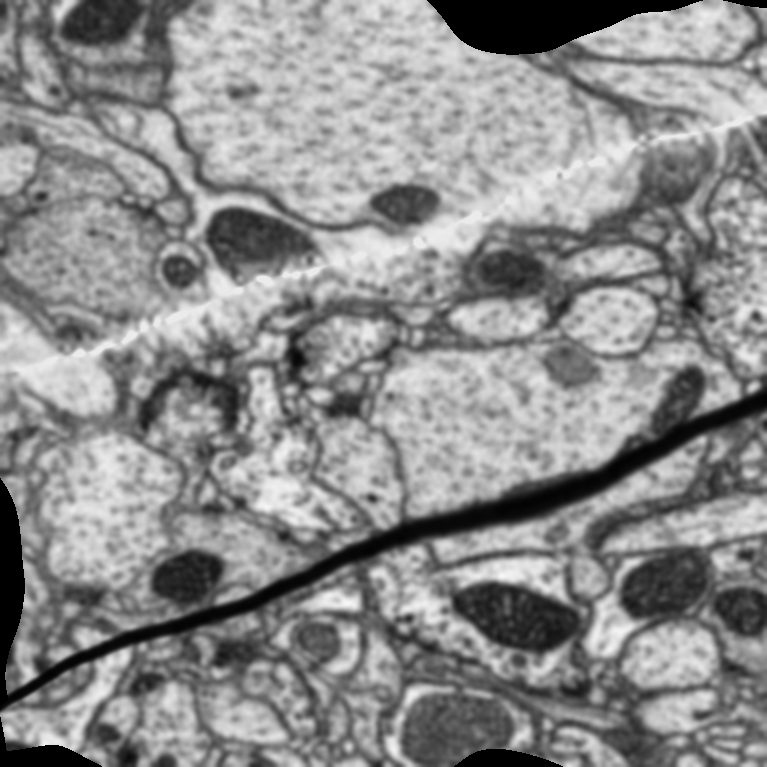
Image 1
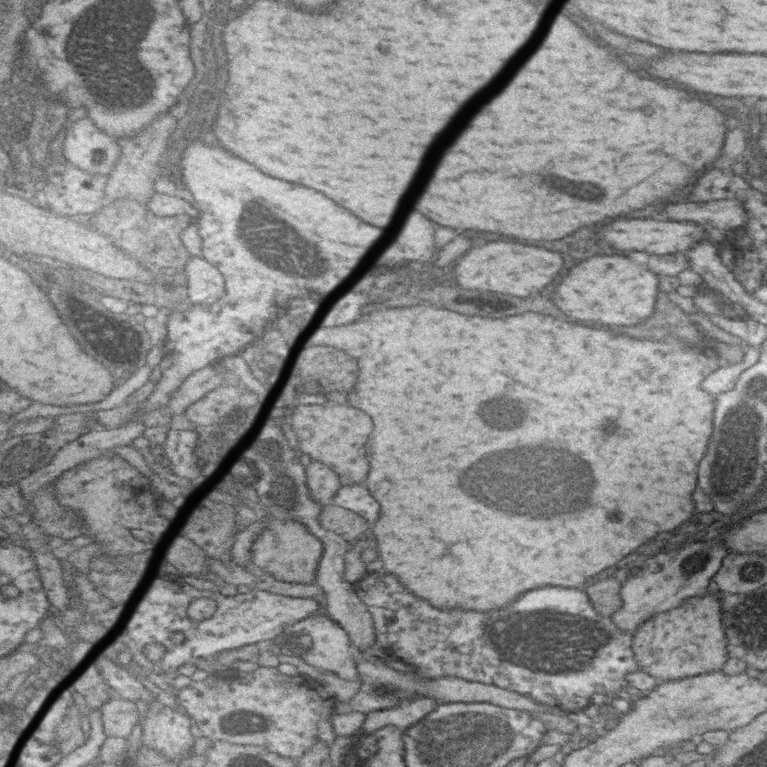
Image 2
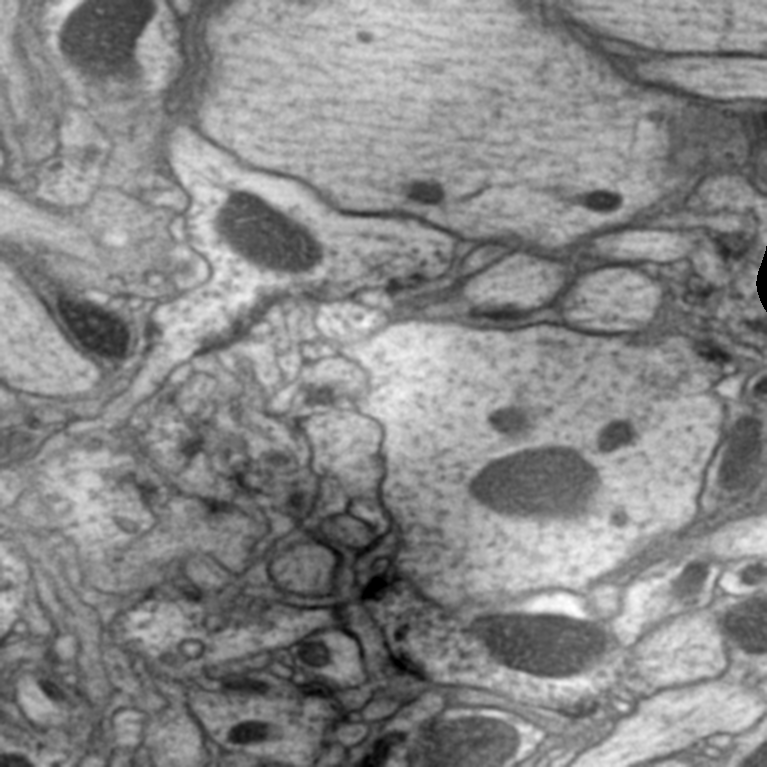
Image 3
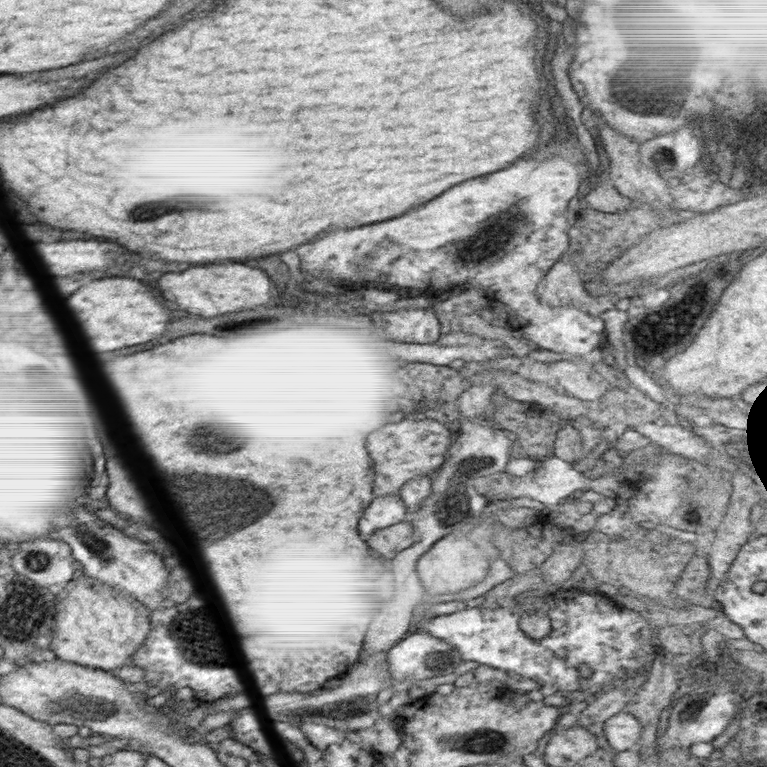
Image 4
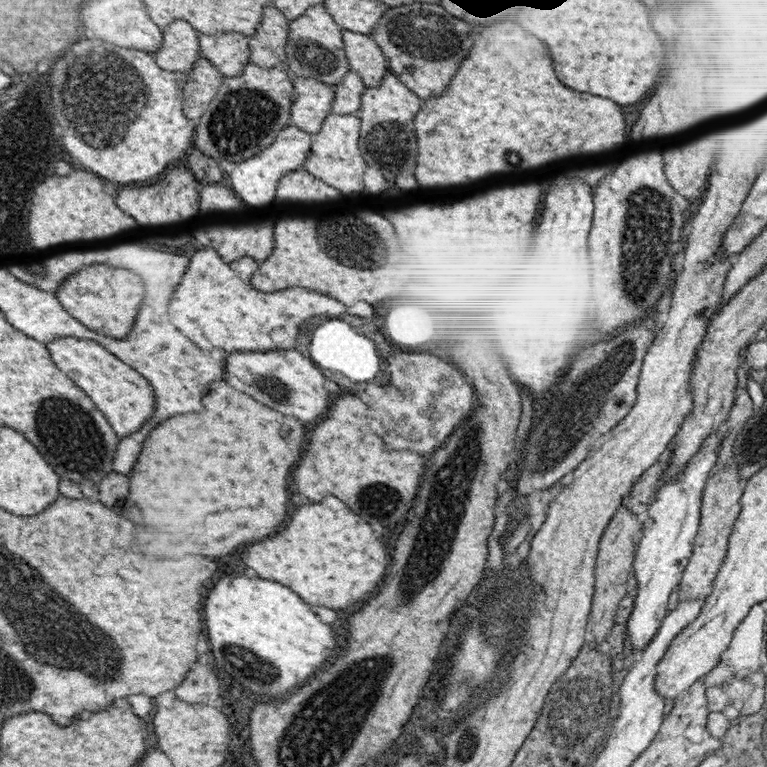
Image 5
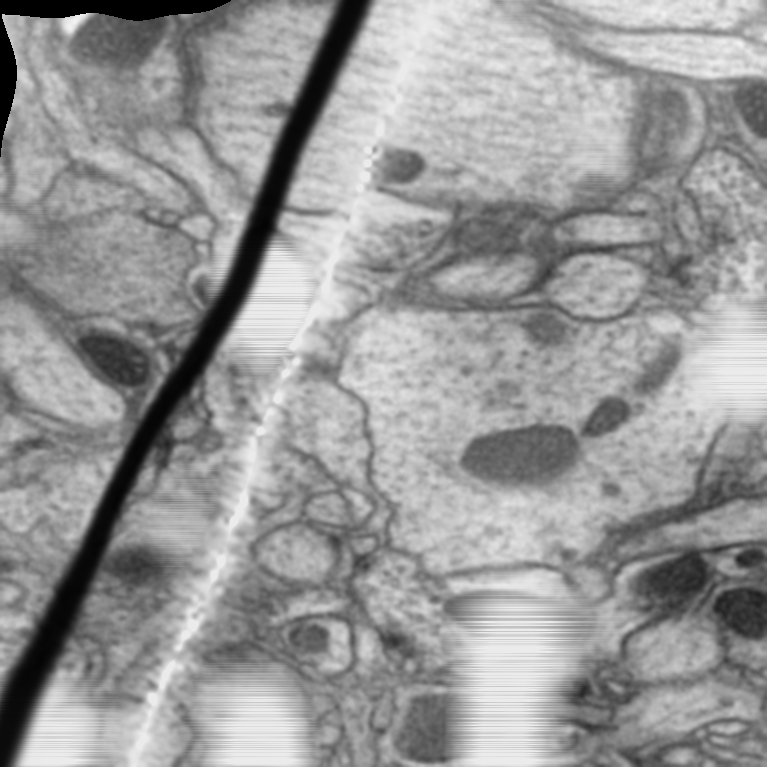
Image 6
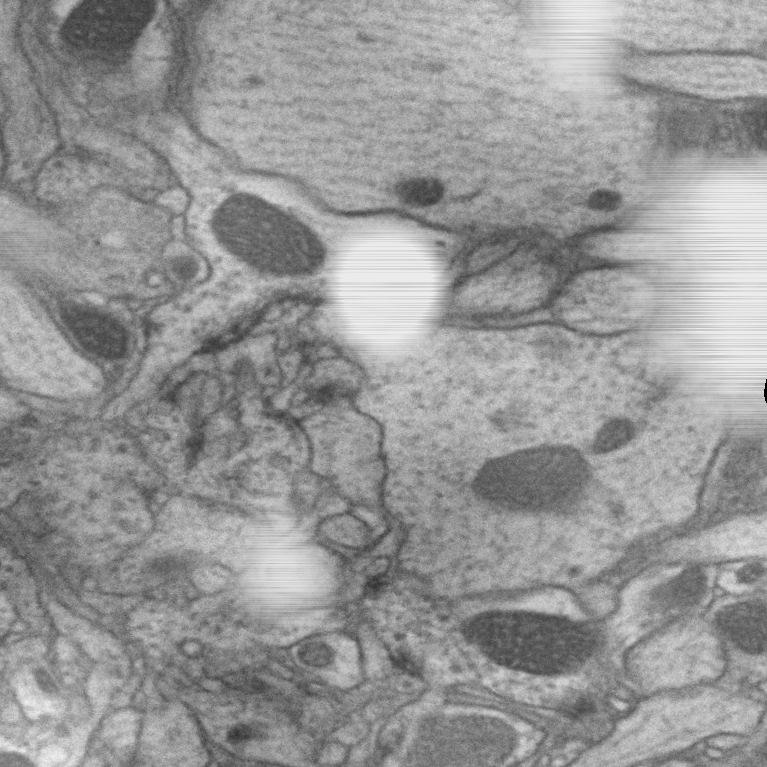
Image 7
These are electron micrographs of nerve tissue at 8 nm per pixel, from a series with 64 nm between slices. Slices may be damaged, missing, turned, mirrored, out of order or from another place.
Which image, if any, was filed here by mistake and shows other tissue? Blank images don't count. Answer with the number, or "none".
5

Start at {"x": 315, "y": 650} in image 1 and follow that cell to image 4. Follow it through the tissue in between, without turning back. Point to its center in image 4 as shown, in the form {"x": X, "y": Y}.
{"x": 419, "y": 657}

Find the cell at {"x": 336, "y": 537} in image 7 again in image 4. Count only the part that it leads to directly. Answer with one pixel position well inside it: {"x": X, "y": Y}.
{"x": 386, "y": 542}

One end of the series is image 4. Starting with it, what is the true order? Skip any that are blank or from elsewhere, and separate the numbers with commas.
4, 2, 3, 7, 6, 1

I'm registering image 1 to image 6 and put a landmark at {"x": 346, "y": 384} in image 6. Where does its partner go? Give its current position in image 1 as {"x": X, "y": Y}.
{"x": 378, "y": 423}

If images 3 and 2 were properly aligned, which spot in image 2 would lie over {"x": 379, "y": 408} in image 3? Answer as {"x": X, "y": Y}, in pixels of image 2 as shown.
{"x": 367, "y": 399}

